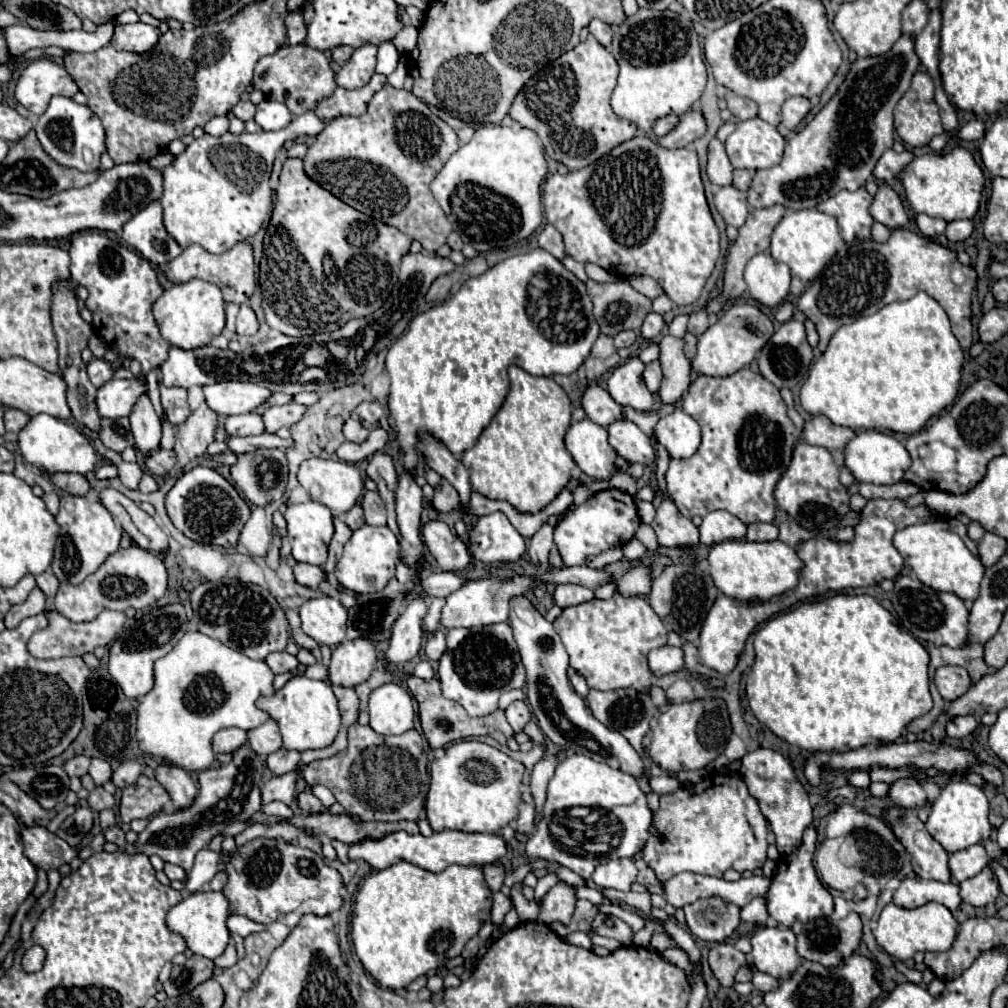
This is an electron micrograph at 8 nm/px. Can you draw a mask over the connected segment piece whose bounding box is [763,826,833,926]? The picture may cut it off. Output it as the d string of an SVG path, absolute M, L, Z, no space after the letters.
M809 826L803 832L803 842L797 848L797 852L783 858L781 862L777 862L777 872L771 878L771 886L763 894L763 898L767 902L769 916L783 926L793 926L795 922L809 922L809 920L815 920L815 918L821 918L821 916L827 918L833 912L833 896L819 882L817 872L813 868L815 846L817 846L817 832L815 832L813 826Z

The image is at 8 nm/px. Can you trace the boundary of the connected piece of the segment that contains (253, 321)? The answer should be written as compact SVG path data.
M241 304L241 310L237 314L237 334L251 336L257 330L259 330L259 322L257 322L257 316L255 316L253 308L247 306L247 304Z

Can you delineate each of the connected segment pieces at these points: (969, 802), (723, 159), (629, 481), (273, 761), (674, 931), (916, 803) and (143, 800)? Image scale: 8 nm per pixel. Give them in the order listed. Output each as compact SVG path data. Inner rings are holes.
M953 780L941 790L941 796L933 802L931 814L925 822L929 834L947 850L957 852L977 842L983 842L991 834L991 824L987 820L989 814L989 800L979 786L973 786L965 780Z
M713 138L709 142L709 150L707 150L707 176L709 176L711 184L729 186L731 172L733 172L733 166L725 154L725 146L717 138Z
M625 462L625 468L621 468L621 470L617 470L611 478L609 478L609 486L611 488L621 488L623 492L627 492L627 494L635 494L637 492L637 480L629 474L629 466L631 466L631 462Z
M279 748L277 752L267 756L267 766L273 774L287 774L293 772L299 764L301 754L297 750L287 750L287 748Z
M667 920L667 922L661 922L663 926L665 926L665 930L667 930L667 934L689 954L689 958L691 958L691 962L699 962L701 960L701 956L699 956L699 950L697 950L697 946L695 946L695 942L691 940L691 934L687 932L687 930L683 930L681 926L677 926L673 920Z
M903 778L903 780L895 780L893 784L889 784L887 796L895 804L899 804L899 806L911 806L911 808L919 808L927 800L923 788L913 778Z
M141 774L133 786L127 786L121 792L119 816L123 822L131 822L135 818L151 818L153 814L161 812L169 800L169 792L155 778Z

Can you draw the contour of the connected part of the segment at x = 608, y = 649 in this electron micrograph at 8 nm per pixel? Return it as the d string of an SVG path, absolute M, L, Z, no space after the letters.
M615 590L615 594L609 600L593 598L589 602L577 604L577 606L567 606L561 612L561 616L553 622L553 626L555 626L555 632L561 636L561 642L571 658L569 666L585 676L589 688L595 688L595 690L615 690L615 688L645 690L653 684L653 686L661 686L663 690L667 690L675 680L675 678L657 680L649 672L647 652L653 648L659 648L661 644L667 644L667 628L643 596L623 596L621 592Z

